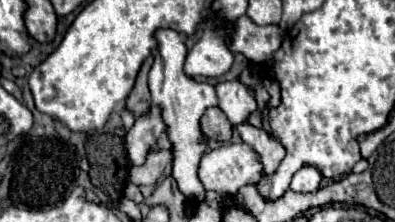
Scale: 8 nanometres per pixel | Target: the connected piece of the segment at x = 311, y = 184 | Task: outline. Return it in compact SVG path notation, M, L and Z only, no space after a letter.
M304 166L294 174L290 190L294 190L294 192L314 192L320 186L320 180L322 180L322 174L314 166Z

